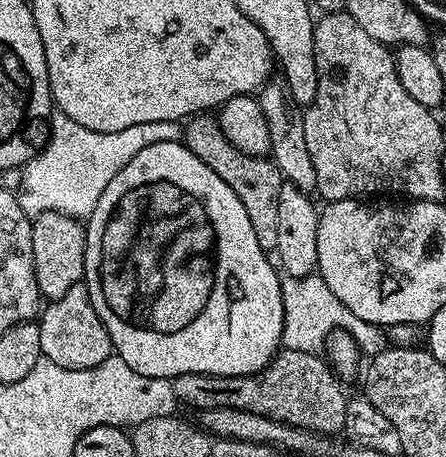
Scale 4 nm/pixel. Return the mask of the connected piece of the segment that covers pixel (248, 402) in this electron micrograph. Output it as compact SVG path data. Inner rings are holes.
M283 349L259 373L250 373L244 377L226 377L208 373L186 373L170 378L171 390L175 392L176 402L188 405L194 411L213 407L233 407L237 411L249 411L253 415L265 415L274 421L292 425L298 429L308 429L311 433L324 435L338 434L345 423L348 394L343 394L340 378L322 356L305 351Z

